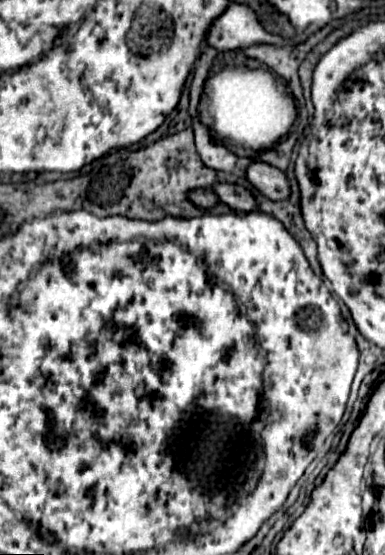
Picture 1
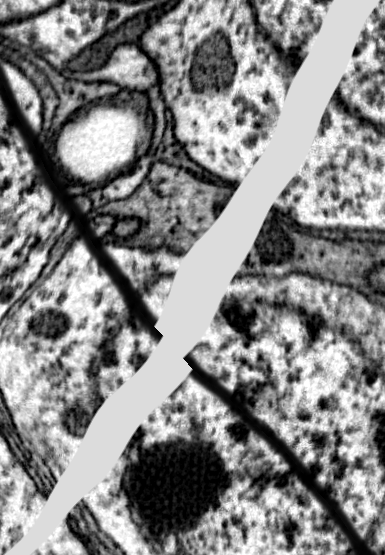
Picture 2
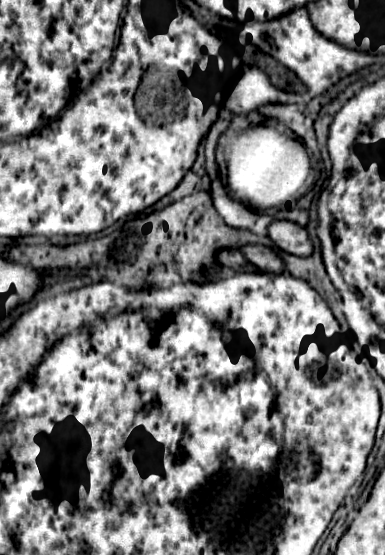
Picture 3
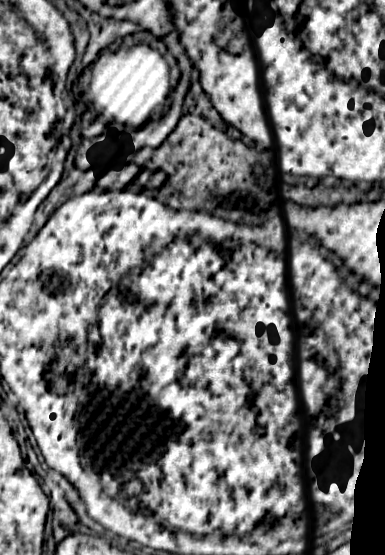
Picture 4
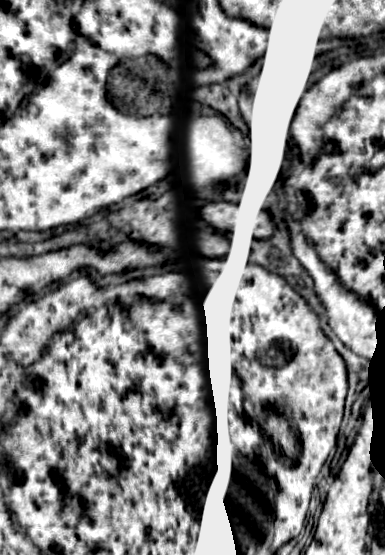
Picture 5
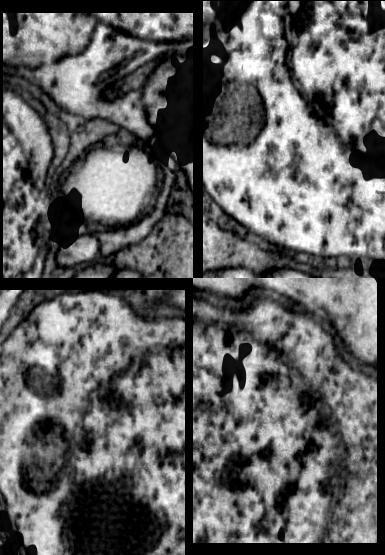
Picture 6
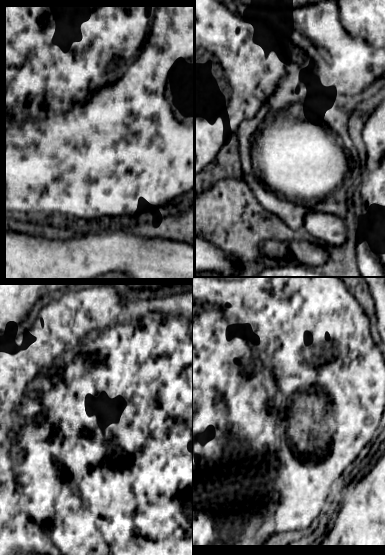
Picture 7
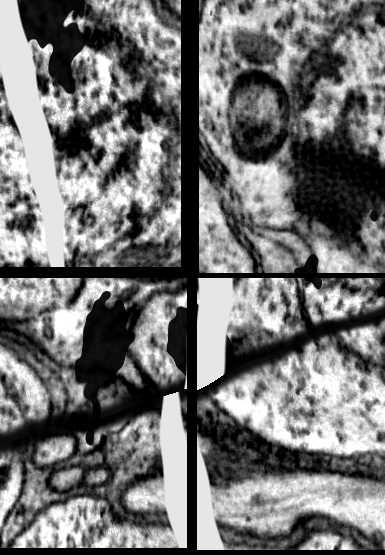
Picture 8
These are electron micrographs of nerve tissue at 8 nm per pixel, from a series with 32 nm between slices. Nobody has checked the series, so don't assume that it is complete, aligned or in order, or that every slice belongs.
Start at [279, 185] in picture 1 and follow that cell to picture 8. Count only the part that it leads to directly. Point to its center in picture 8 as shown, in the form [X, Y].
[50, 450]

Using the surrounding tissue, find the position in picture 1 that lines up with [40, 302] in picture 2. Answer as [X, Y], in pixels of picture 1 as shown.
[318, 296]

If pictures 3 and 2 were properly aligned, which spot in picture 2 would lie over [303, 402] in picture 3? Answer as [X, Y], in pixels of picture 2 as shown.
[73, 355]

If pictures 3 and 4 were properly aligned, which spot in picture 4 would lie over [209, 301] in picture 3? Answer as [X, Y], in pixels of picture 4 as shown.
[174, 223]

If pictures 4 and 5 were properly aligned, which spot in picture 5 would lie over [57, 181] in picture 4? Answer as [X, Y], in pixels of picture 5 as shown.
[288, 253]

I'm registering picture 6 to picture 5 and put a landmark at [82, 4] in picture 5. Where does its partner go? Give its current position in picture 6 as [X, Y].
[284, 32]

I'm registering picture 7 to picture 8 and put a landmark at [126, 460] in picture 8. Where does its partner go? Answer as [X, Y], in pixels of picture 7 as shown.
[252, 233]

